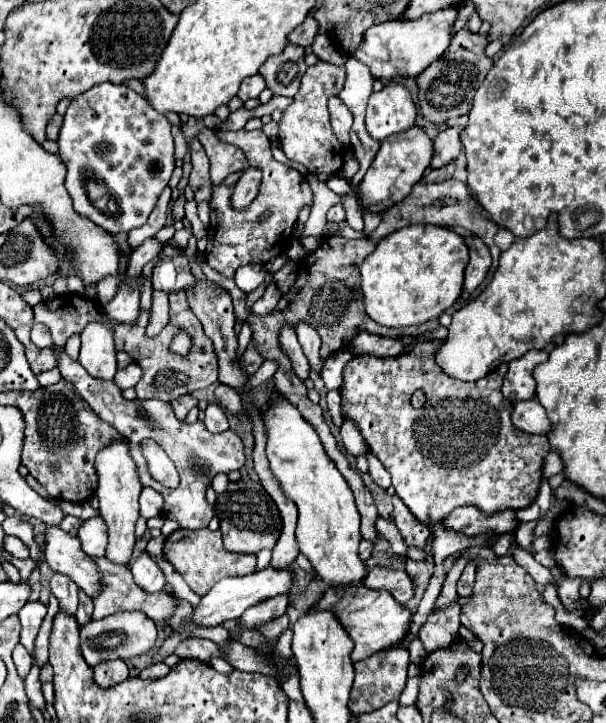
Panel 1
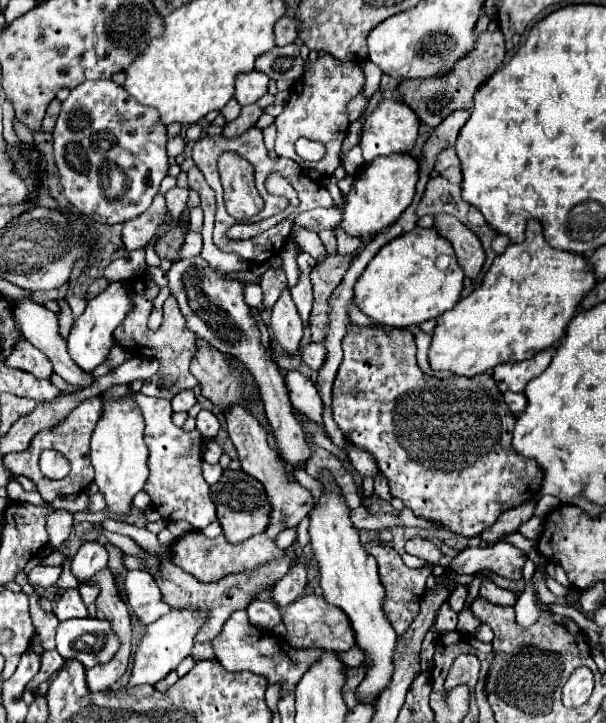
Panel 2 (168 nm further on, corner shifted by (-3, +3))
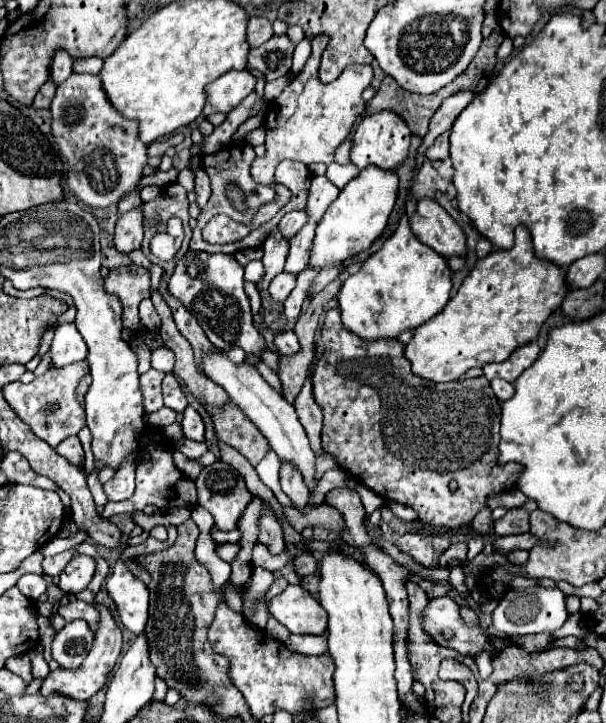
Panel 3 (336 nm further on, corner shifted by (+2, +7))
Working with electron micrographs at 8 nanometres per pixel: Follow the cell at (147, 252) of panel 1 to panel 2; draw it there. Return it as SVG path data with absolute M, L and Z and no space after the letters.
M127 281L111 283L101 295L97 295L95 299L91 299L87 303L85 313L77 319L77 323L73 325L73 329L67 337L67 349L83 371L93 371L95 367L105 363L105 359L111 353L111 347L115 345L113 331L125 321L125 317L131 313L131 309L133 309L133 297L131 297L131 289L129 289Z

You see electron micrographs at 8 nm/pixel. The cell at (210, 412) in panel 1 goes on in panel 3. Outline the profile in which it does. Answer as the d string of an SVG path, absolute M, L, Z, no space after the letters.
M188 405L184 409L184 415L182 415L182 433L186 439L192 439L192 441L204 441L204 423L202 423L202 417L198 415L198 411Z

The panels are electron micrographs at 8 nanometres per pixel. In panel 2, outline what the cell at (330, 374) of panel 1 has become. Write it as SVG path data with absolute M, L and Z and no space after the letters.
M311 343L311 345L307 345L307 347L301 351L301 357L303 357L303 361L305 361L313 371L319 371L319 369L325 365L325 361L327 361L327 349L325 349L323 345Z

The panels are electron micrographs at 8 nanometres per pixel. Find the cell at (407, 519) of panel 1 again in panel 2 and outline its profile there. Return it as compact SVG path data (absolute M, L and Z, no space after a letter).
M413 537L413 539L409 539L407 545L405 545L405 551L411 553L411 555L415 555L415 557L419 557L419 559L429 561L429 563L437 563L437 561L441 559L439 549L437 549L431 541L427 541L427 539L423 539L423 537Z

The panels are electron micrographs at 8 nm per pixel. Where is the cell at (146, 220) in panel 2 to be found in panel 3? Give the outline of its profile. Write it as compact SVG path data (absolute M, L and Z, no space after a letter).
M136 207L118 219L114 231L114 247L120 253L132 253L140 249L140 243L142 243L142 211L140 207Z

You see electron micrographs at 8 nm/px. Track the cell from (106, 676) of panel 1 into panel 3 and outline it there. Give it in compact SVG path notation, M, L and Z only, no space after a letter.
M100 605L98 607L100 613L102 613L102 625L98 629L98 637L94 639L94 645L88 653L88 657L84 659L84 663L78 667L78 669L72 669L72 671L66 671L66 669L56 669L56 671L50 671L50 675L44 679L42 683L42 689L40 693L44 697L52 695L52 693L58 693L58 695L64 695L64 697L70 697L70 699L76 699L76 701L88 701L92 695L96 695L108 681L108 673L114 669L116 665L116 659L120 655L120 647L122 647L122 631L120 627L116 625L116 621L112 619L110 611Z

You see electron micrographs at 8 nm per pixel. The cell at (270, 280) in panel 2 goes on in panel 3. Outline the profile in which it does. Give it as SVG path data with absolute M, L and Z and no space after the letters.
M274 227L274 229L270 231L270 235L266 237L262 249L264 249L262 263L264 263L264 267L266 267L266 275L264 275L264 279L262 279L256 287L258 287L258 289L268 289L270 281L284 269L284 261L286 261L286 257L288 257L288 241L282 237L280 229Z

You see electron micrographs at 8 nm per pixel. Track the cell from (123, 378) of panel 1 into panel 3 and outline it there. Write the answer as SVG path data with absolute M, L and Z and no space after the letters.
M158 347L152 351L152 367L164 373L170 373L174 367L174 353L168 347Z

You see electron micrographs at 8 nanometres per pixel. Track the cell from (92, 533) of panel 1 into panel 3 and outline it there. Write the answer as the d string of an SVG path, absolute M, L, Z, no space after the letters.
M78 555L74 557L74 561L70 561L70 565L66 565L64 573L60 575L58 587L64 593L74 595L88 587L88 583L92 581L92 575L94 575L94 559L88 555Z

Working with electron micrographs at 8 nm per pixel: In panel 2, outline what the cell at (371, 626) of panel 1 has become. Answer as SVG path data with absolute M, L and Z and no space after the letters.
M303 595L297 601L293 601L285 613L283 613L283 623L287 625L287 635L285 641L293 649L307 649L307 647L325 647L333 651L349 651L357 647L355 641L355 631L351 627L349 617L343 613L343 609L327 605L327 601L321 595Z

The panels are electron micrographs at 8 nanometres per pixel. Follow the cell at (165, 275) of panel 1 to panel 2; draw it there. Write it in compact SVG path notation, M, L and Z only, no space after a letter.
M203 257L175 261L167 271L167 279L169 279L169 289L177 297L179 309L187 321L187 329L203 337L217 351L243 361L249 373L253 373L261 391L261 399L265 403L267 419L271 421L275 439L279 441L283 459L291 461L291 465L305 463L311 451L303 439L301 425L291 413L293 407L285 383L277 371L277 365L271 361L271 357L267 355L267 351L259 341L259 329L249 315L249 305L243 301L243 283L225 279L223 275L217 277Z

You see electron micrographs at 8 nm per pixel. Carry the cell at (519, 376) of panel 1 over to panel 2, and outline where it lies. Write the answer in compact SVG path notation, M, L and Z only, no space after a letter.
M539 351L531 359L525 361L513 361L513 363L503 363L493 369L493 377L497 381L497 387L501 393L513 391L513 393L523 393L525 385L541 375L547 365L551 363L551 353L549 351Z

